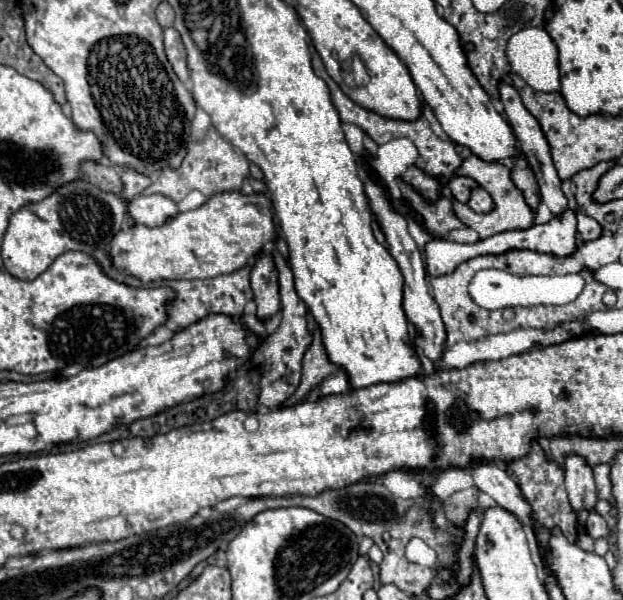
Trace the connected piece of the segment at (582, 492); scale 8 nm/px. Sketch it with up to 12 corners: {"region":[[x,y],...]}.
{"region":[[579,454],[565,456],[565,488],[573,510],[597,502],[593,470]]}

